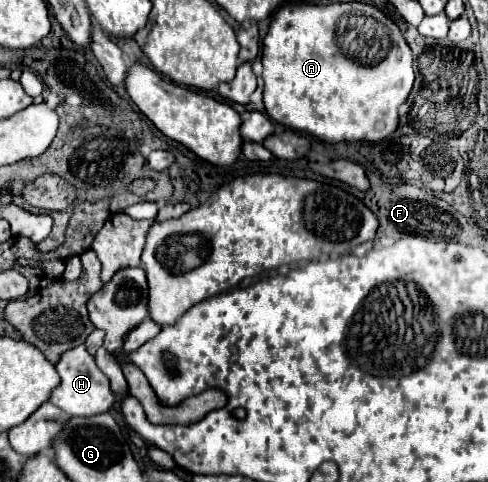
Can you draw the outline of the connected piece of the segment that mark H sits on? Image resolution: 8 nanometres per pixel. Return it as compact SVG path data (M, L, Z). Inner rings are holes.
M77 346L69 352L65 352L65 356L61 356L61 360L55 364L59 376L61 376L61 384L53 390L51 402L65 410L71 416L97 416L103 412L109 412L115 404L115 396L109 388L109 378L97 368L93 356L85 350L85 346Z

